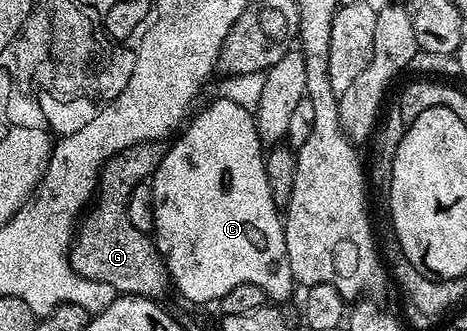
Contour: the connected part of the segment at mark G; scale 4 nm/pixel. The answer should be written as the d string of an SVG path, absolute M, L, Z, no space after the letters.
M163 141L138 143L103 162L103 167L99 170L99 182L95 184L94 196L86 208L85 214L78 220L69 252L71 268L88 284L104 283L105 286L112 287L115 293L143 295L145 291L143 283L164 282L166 284L168 282L167 265L155 248L154 238L141 233L141 229L135 228L133 221L129 221L129 197L133 197L133 189L137 189L139 183L148 182L154 176L167 149L168 144Z

